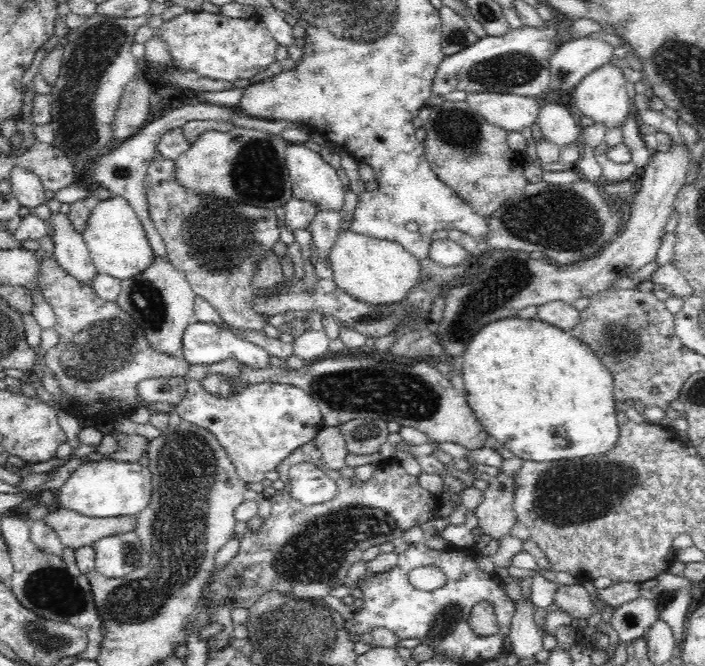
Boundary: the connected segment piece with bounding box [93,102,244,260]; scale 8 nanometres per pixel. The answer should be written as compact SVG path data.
M202 102L202 104L193 104L192 106L182 106L182 108L174 107L166 109L161 117L150 118L148 123L140 129L140 132L119 142L111 154L101 157L97 161L97 164L93 166L94 178L97 179L98 186L108 188L108 190L112 191L115 195L124 197L136 211L138 218L141 219L142 226L145 227L146 234L149 237L150 247L152 247L154 255L158 258L167 259L166 245L150 218L150 211L148 210L147 205L145 176L151 162L154 161L154 152L156 152L162 135L167 130L178 128L178 126L185 125L191 120L224 120L224 122L230 122L230 118L234 118L234 116L239 113L244 114L244 112L234 106L229 107L227 105L206 102Z

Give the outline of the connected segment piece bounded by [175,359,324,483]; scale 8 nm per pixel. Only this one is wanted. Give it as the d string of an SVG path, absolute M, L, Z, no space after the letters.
M233 359L210 365L191 365L185 377L187 394L175 412L187 422L208 430L225 447L243 481L260 482L266 472L275 470L293 450L314 442L324 426L323 417L309 393L286 384L260 382L235 391L230 399L214 397L202 387L202 378L208 374L236 380L242 372L243 364Z

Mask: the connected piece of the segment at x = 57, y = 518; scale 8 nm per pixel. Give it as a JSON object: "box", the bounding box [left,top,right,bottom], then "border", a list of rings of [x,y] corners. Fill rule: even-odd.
{"box":[43,507,137,551],"border":[[[55,507],[44,516],[43,521],[57,533],[64,547],[75,551],[84,546],[92,546],[101,538],[134,531],[137,515],[114,518],[83,517],[70,510]]]}

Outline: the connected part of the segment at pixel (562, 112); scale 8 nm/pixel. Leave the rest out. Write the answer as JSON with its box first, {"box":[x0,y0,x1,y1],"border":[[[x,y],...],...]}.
{"box":[537,102,582,150],"border":[[[542,102],[537,121],[541,136],[555,144],[558,150],[566,148],[572,142],[580,141],[582,127],[576,122],[570,110],[559,103]]]}

